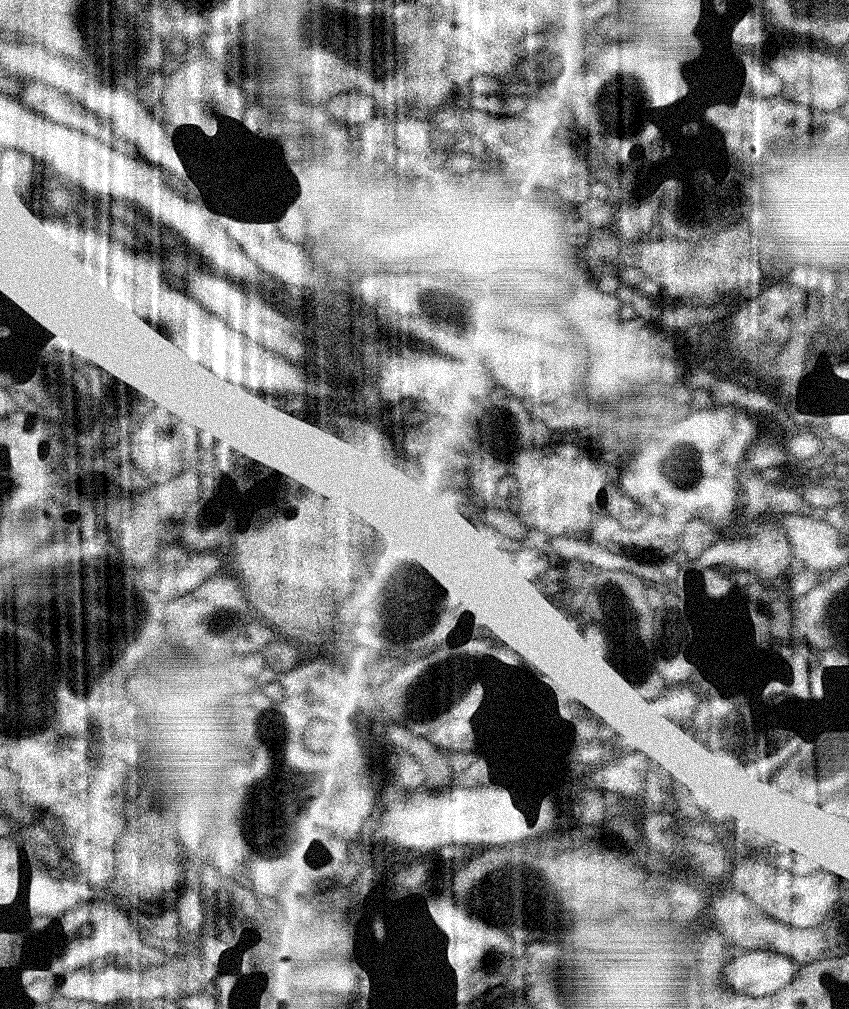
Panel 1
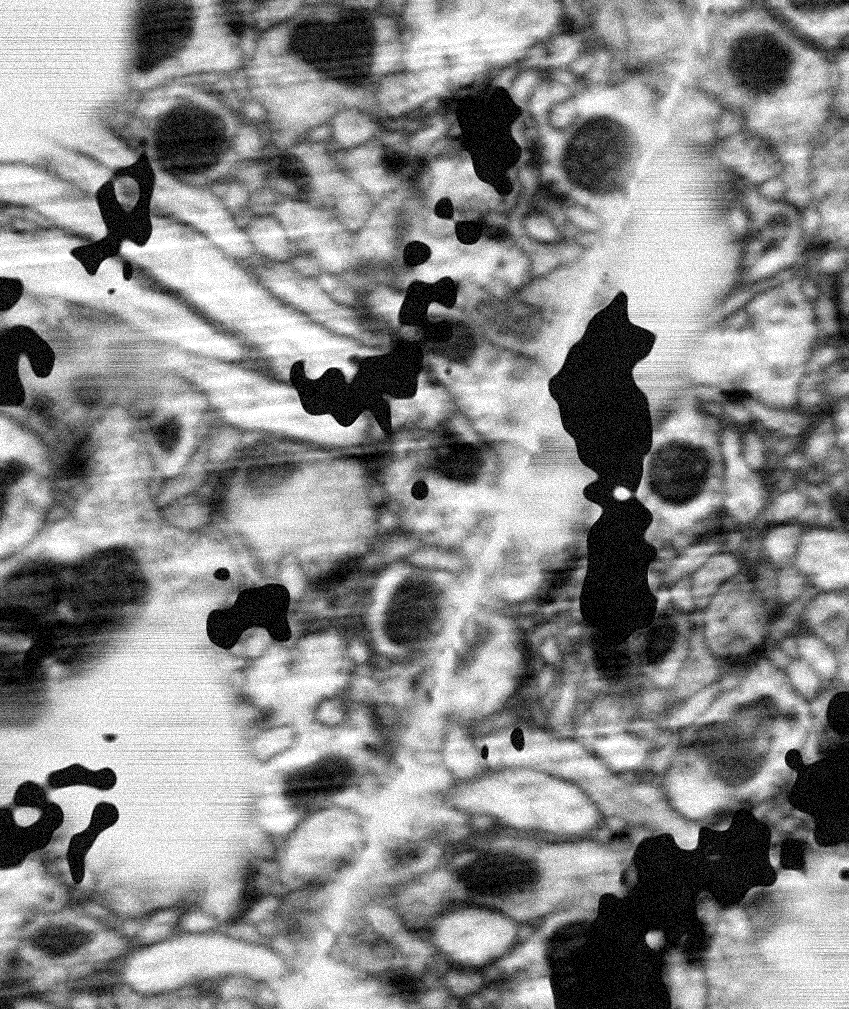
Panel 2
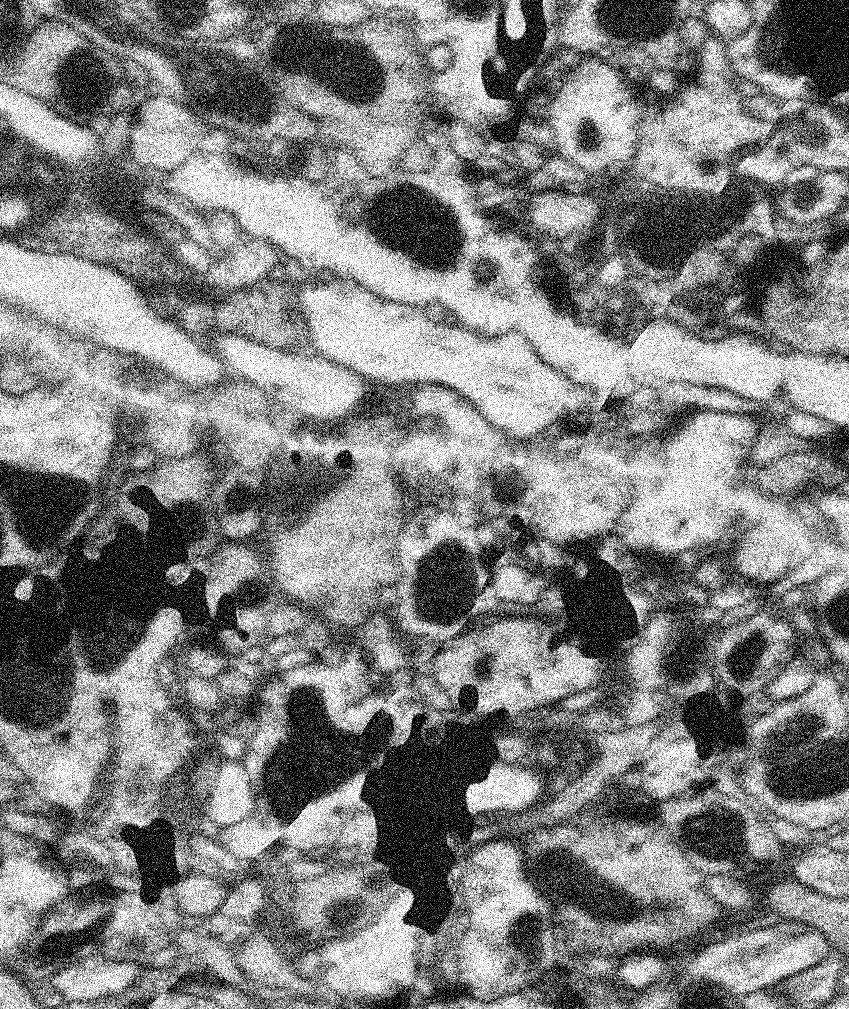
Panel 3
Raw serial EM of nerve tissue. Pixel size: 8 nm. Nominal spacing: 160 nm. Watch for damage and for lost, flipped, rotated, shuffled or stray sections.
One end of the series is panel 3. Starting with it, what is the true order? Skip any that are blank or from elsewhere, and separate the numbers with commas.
3, 1, 2

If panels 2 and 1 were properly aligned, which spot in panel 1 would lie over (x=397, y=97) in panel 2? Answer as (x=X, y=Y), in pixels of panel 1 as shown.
(x=412, y=77)

